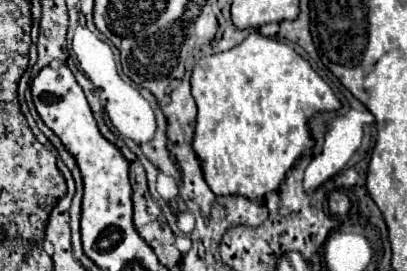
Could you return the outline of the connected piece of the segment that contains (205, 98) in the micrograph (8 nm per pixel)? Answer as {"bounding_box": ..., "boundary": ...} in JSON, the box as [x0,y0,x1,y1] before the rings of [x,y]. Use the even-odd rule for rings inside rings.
{"bounding_box":[192,31,342,199],"boundary":[[[258,31],[250,33],[240,45],[228,49],[228,51],[222,51],[222,53],[216,53],[216,55],[210,55],[210,57],[202,57],[196,67],[194,67],[194,73],[192,73],[192,95],[198,103],[198,123],[196,123],[196,139],[194,139],[194,147],[196,147],[196,153],[200,155],[200,161],[202,161],[202,167],[204,167],[204,177],[206,177],[206,183],[210,185],[210,189],[216,193],[216,195],[244,195],[248,199],[262,199],[268,191],[274,191],[278,189],[278,185],[282,183],[286,171],[294,165],[294,161],[310,147],[314,147],[314,139],[312,139],[312,133],[308,129],[308,121],[314,113],[320,113],[320,111],[338,111],[342,105],[338,101],[338,97],[334,95],[334,91],[328,87],[328,83],[312,69],[312,65],[300,57],[290,45],[286,43],[280,43],[276,39],[270,39],[270,37],[262,37]]]}

